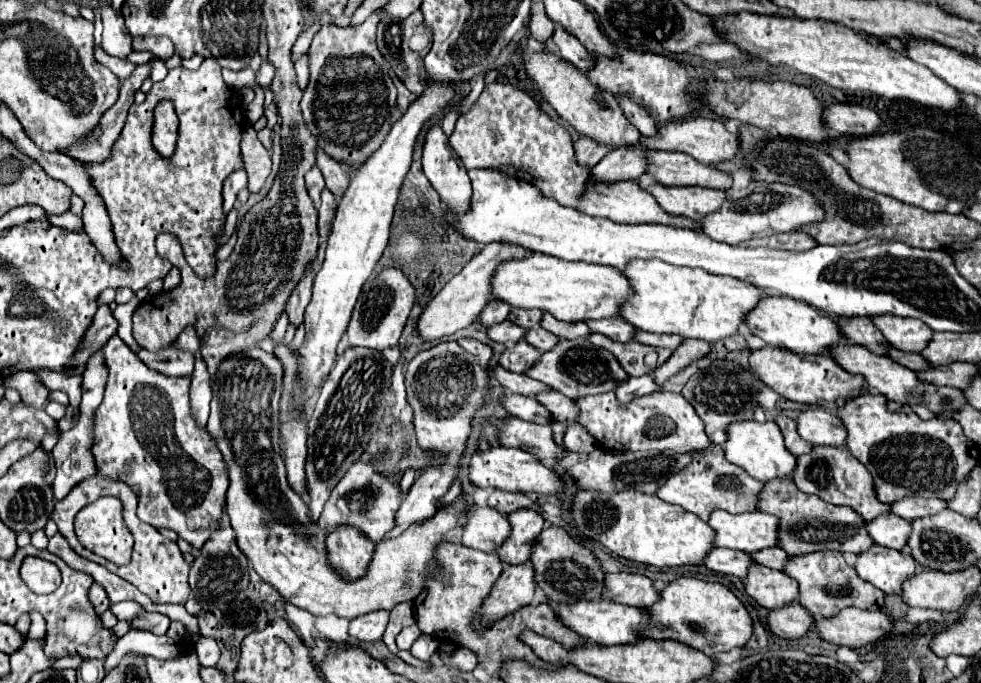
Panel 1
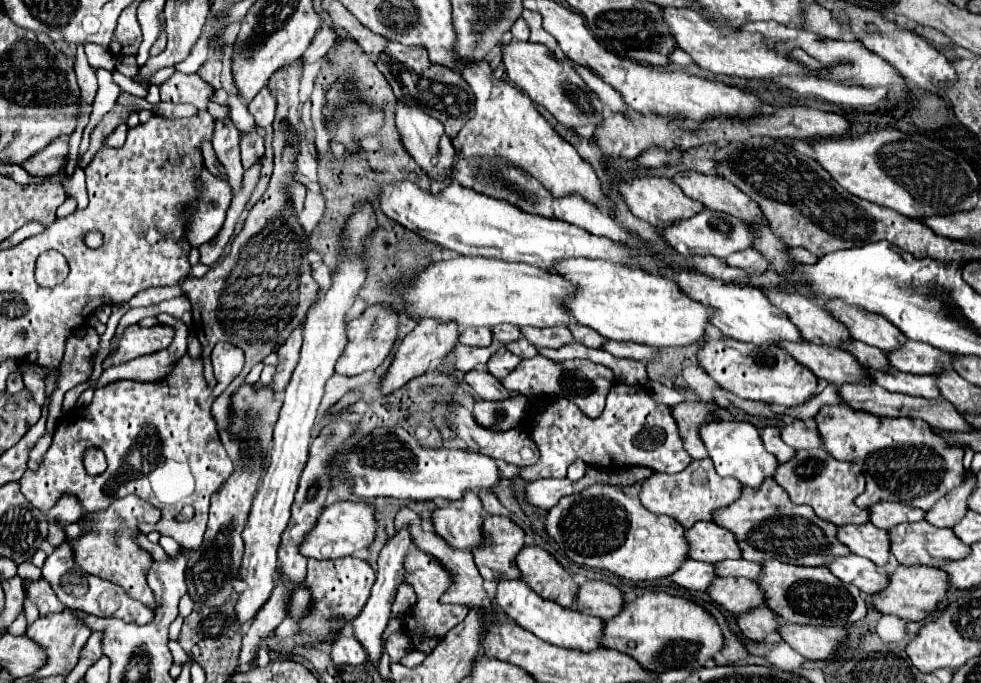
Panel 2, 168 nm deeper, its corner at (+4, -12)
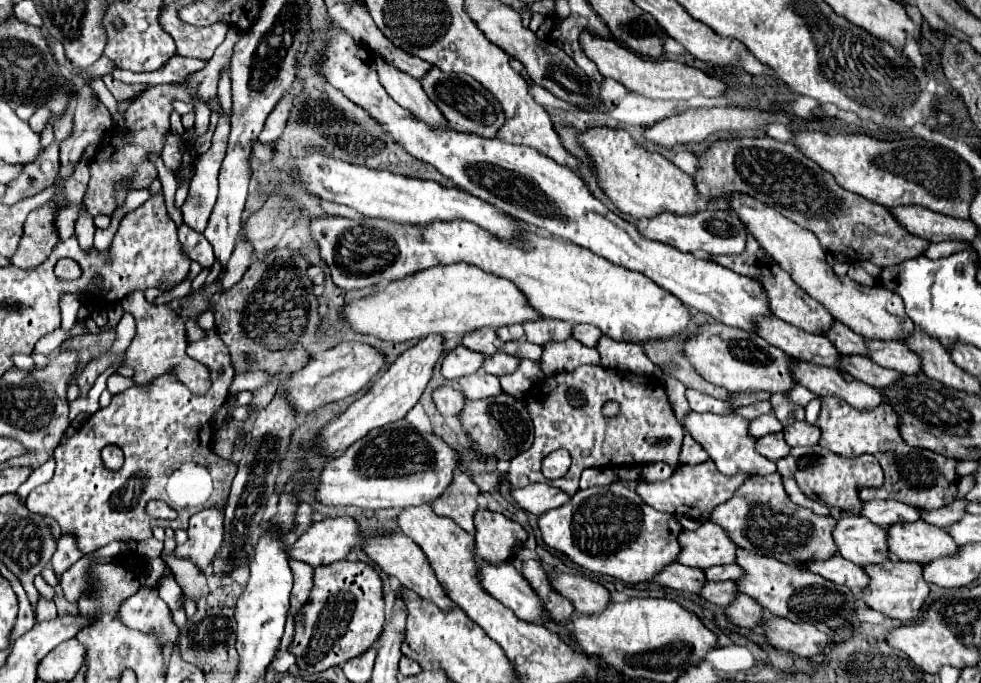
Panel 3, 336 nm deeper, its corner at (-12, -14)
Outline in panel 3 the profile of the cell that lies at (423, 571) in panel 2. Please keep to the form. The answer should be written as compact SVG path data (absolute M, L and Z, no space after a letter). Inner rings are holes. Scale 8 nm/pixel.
M384 534L382 538L374 538L370 542L364 544L364 552L390 576L396 576L404 588L412 588L416 594L420 594L420 598L428 598L430 602L436 602L436 606L440 606L442 610L446 610L448 606L454 606L454 602L448 598L448 594L444 594L444 588L440 586L432 566L428 566L428 558L424 556L424 552L420 550L420 546L416 546L408 536L404 534Z

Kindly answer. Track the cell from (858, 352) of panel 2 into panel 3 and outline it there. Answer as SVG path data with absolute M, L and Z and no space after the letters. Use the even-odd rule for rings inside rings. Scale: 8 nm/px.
M834 322L834 326L830 328L830 332L826 336L838 348L838 352L844 354L844 356L852 356L852 354L868 356L866 340L860 338L856 332L852 332L848 326L844 326L840 322Z

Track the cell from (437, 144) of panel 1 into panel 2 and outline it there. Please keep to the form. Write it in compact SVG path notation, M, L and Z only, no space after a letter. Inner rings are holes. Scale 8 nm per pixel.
M398 100L396 102L396 128L404 140L404 146L408 148L410 156L422 166L422 170L428 176L438 174L438 176L448 178L448 170L455 160L455 150L451 139L445 133L444 126L436 118L428 116L426 112L422 112L416 106L404 104L404 100Z

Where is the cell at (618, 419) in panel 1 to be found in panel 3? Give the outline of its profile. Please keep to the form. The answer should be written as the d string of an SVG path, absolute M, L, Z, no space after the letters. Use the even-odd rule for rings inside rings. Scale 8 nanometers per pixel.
M578 366L574 372L562 372L546 378L526 394L524 402L534 422L534 444L524 454L510 460L506 478L512 488L544 482L574 496L584 468L614 468L646 462L666 462L674 470L682 466L680 446L684 430L676 420L658 378L644 378L602 366ZM606 400L616 400L620 404L622 410L616 418L604 418L600 414L600 406ZM558 448L570 452L572 466L566 476L548 480L540 472L542 458Z

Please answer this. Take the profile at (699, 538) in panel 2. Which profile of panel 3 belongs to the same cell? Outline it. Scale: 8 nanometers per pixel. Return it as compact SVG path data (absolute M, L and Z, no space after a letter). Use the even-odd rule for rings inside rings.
M704 522L698 530L684 530L680 534L680 546L682 546L682 552L678 556L678 562L684 566L696 566L704 570L716 564L732 564L736 560L736 550L738 550L738 546L732 544L732 538L728 536L728 532L714 522Z

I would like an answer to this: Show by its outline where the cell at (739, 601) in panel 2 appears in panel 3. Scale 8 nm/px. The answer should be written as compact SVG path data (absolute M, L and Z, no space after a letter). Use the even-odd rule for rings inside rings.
M726 580L726 582L706 582L700 596L706 598L708 602L712 604L718 604L718 606L728 606L736 600L736 594L738 594L738 586L736 582L732 580Z

